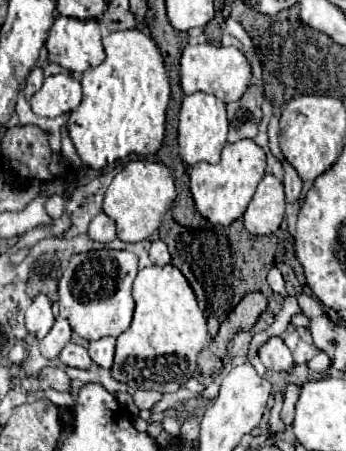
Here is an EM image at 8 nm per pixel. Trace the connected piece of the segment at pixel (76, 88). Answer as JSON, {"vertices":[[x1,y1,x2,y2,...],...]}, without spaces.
{"vertices":[[50,75,30,97,32,111,40,117,58,117,70,113,82,101,82,87,68,75]]}

